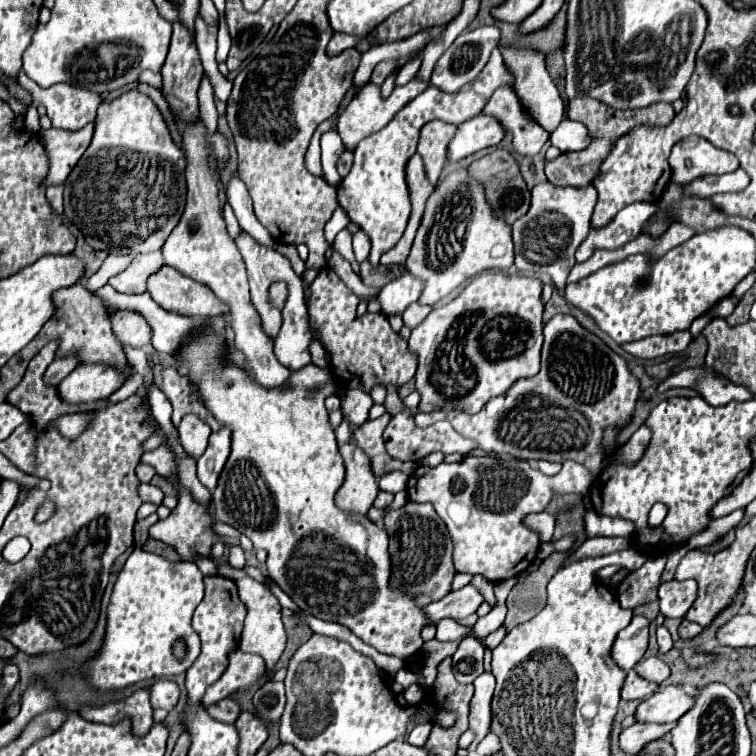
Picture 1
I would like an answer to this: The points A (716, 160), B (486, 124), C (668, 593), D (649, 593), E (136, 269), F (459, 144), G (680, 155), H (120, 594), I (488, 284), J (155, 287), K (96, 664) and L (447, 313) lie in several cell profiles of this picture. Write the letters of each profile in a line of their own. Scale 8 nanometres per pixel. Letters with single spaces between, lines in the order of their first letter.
A G
B F
C
D
E
H K
I L
J

